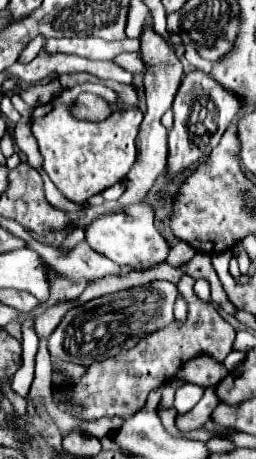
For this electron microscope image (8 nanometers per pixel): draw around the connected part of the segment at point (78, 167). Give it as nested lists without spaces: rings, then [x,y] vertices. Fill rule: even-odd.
[[[83,84],[71,90],[63,90],[49,104],[49,108],[39,106],[33,110],[33,116],[31,116],[31,122],[33,122],[31,130],[33,130],[33,136],[37,138],[47,176],[53,180],[57,190],[67,196],[67,200],[73,200],[77,204],[83,204],[89,196],[99,194],[105,188],[125,180],[127,172],[131,170],[137,158],[135,138],[139,132],[139,124],[143,120],[143,114],[137,108],[113,112],[103,122],[77,120],[73,118],[71,108],[81,92],[93,92],[105,98],[109,104],[117,102],[117,96],[111,88],[103,84]]]

